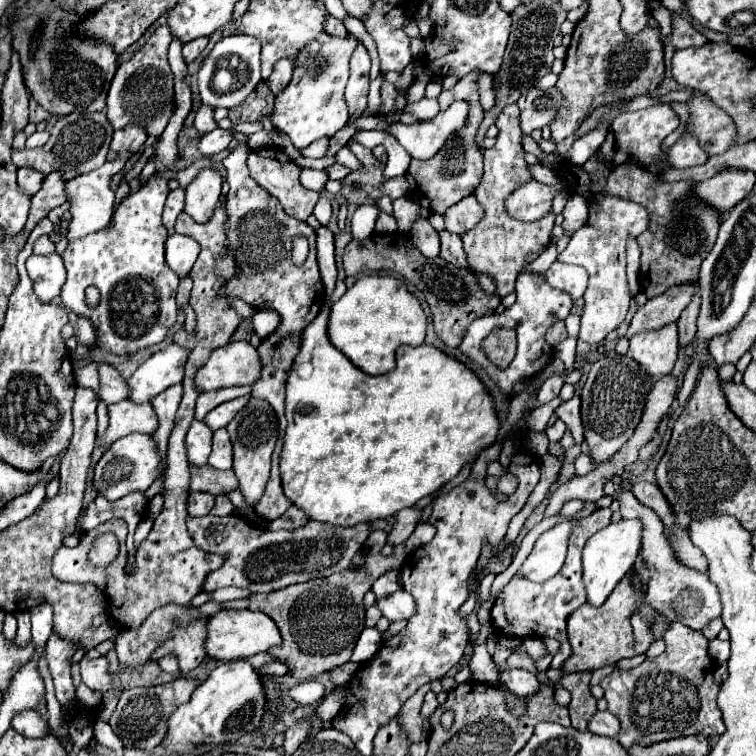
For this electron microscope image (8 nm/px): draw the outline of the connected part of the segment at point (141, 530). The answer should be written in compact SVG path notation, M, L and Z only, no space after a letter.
M145 517L141 520L134 535L134 545L138 548L141 542L148 536L150 530L153 527L153 520L149 517Z

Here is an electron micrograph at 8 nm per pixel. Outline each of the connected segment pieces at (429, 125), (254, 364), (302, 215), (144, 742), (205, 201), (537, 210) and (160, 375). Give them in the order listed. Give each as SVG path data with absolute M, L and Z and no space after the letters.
M458 100L432 120L418 120L410 126L398 122L390 126L390 132L408 150L412 158L428 160L440 150L440 146L448 140L450 134L454 134L464 126L466 116L468 116L468 104Z
M228 342L212 350L204 366L194 374L194 386L200 392L226 386L254 384L260 378L260 358L250 342Z
M278 148L252 150L248 154L248 168L250 168L252 178L260 184L260 188L264 188L270 196L280 200L286 214L290 214L292 218L298 218L298 220L306 220L312 214L320 194L302 186L300 180L298 180L298 176L300 176L298 164L292 162L282 150L278 150Z
M182 676L178 680L172 680L168 684L160 684L160 686L152 686L152 688L124 690L108 724L112 726L114 734L122 740L124 746L152 750L160 744L160 738L164 738L166 722L168 722L168 716L172 714L172 710L176 710L180 704L188 702L194 688L196 688L196 682L192 678Z
M202 168L186 188L186 214L200 224L208 222L220 198L220 188L222 176L212 168Z
M528 180L506 198L506 212L522 222L536 222L552 210L556 188L538 180Z
M170 344L168 348L150 356L130 378L128 378L128 400L136 404L150 402L162 390L182 382L184 364L188 350Z

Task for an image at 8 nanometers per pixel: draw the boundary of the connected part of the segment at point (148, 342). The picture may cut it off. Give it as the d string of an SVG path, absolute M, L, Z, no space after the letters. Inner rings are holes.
M154 176L146 188L120 202L112 226L70 242L62 254L68 270L68 280L60 294L64 306L92 322L96 346L106 352L134 354L140 348L158 344L176 322L176 288L180 278L164 260L168 232L162 224L162 208L166 196L166 180ZM90 284L102 294L98 308L86 306L85 290Z

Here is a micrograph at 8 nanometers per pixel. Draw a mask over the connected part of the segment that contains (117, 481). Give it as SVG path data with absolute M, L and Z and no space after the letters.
M128 434L116 440L98 460L92 484L100 496L114 502L132 492L146 492L150 484L160 476L160 456L156 454L156 446L152 446L152 438L148 434Z

